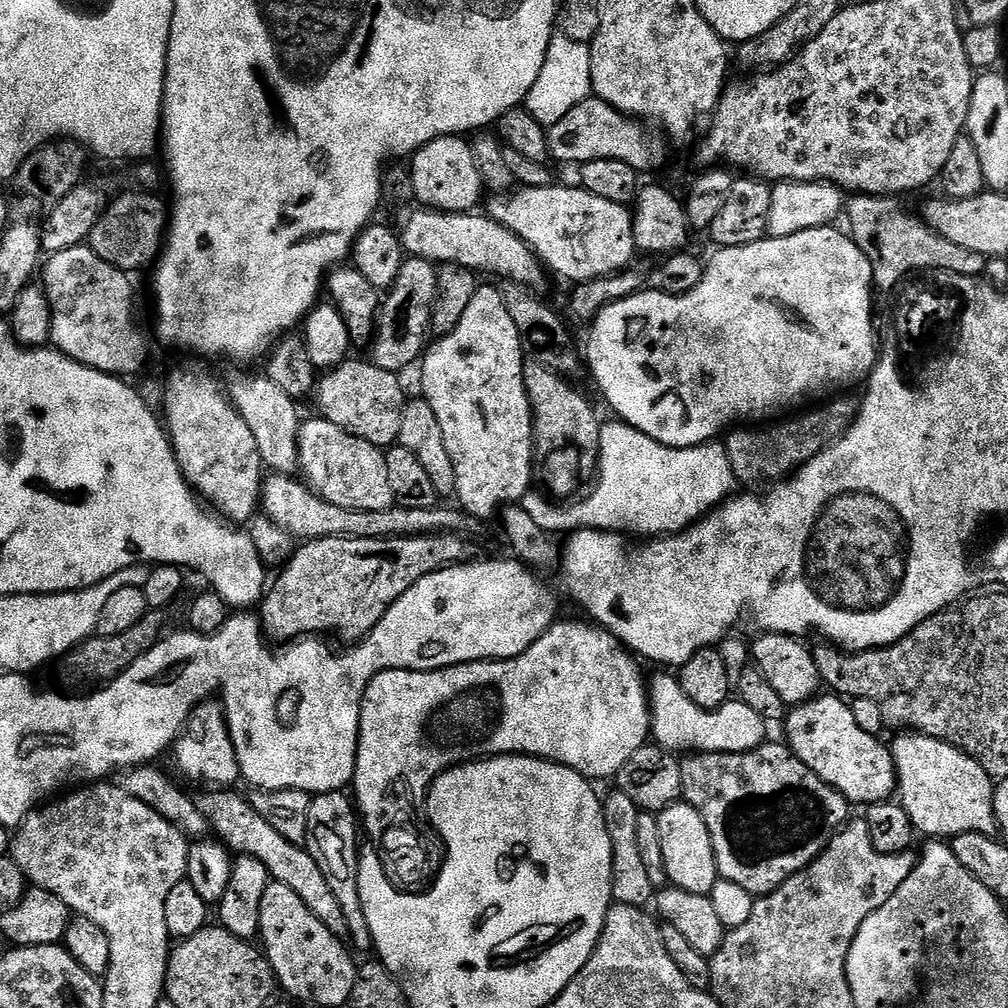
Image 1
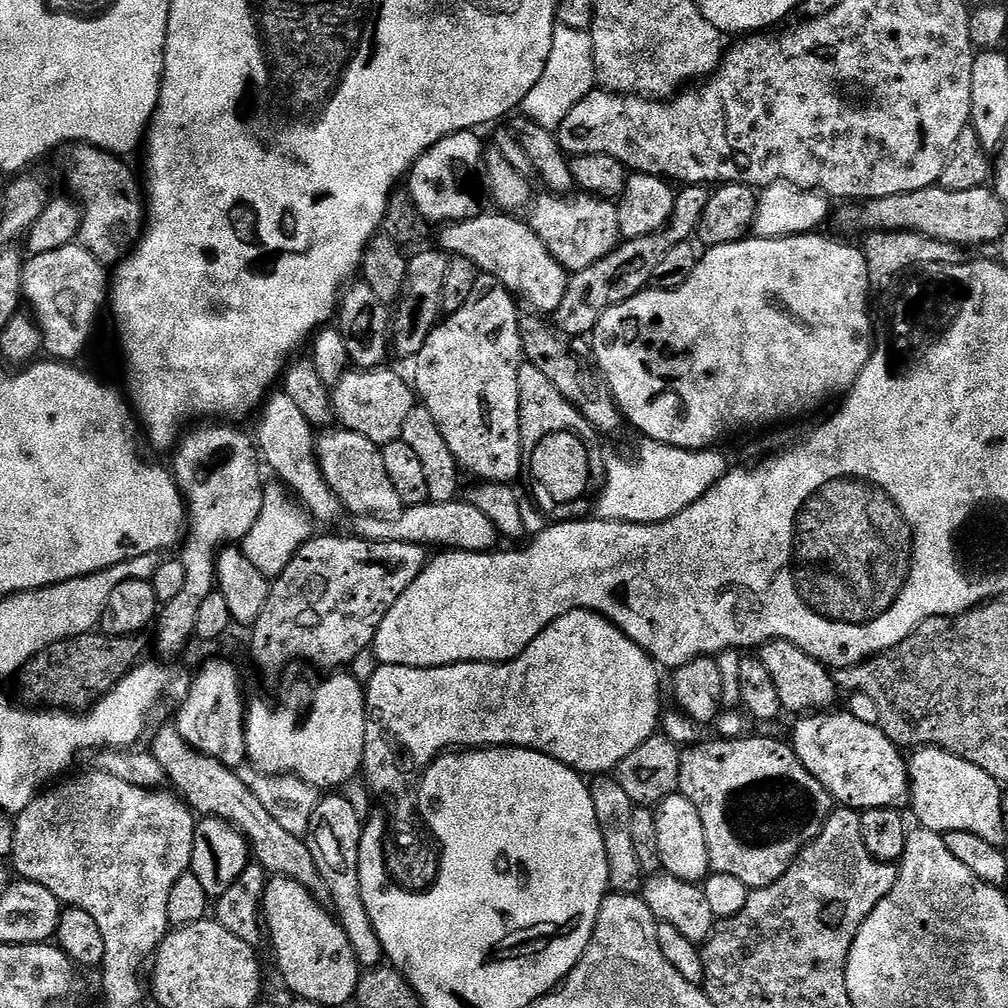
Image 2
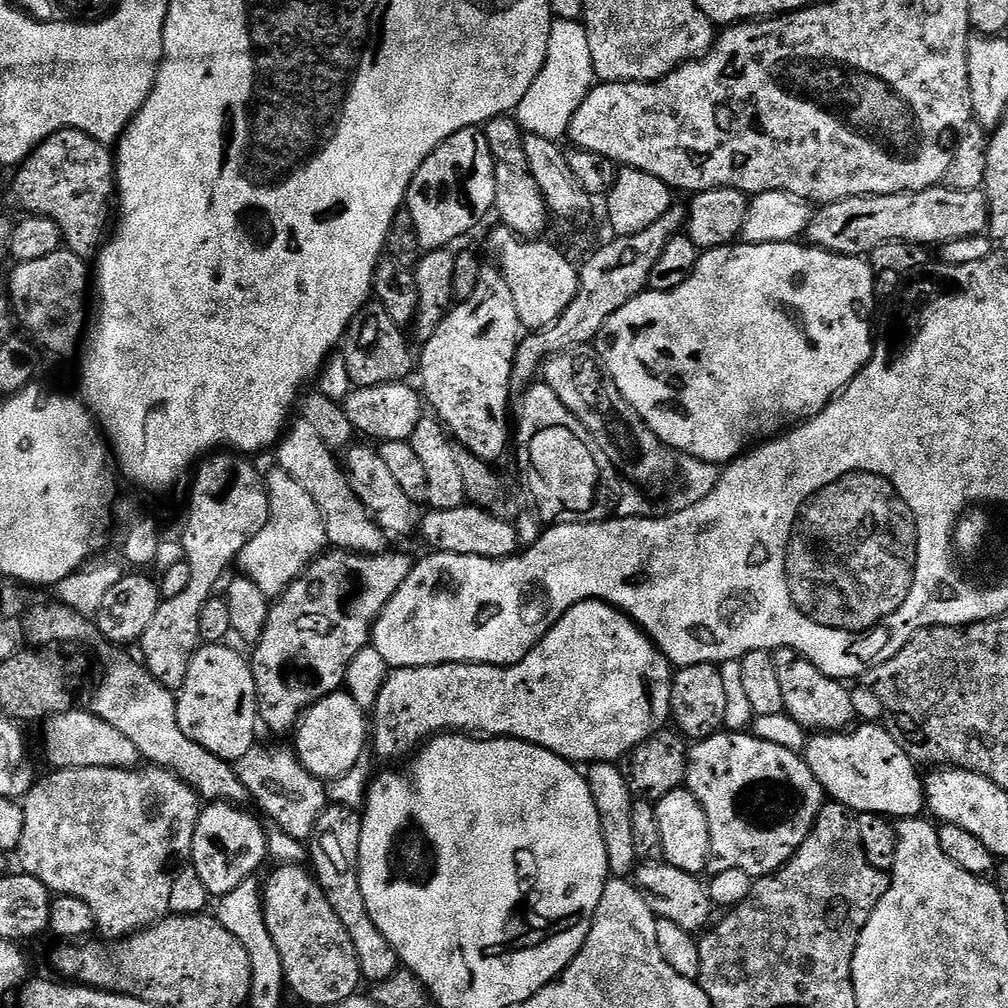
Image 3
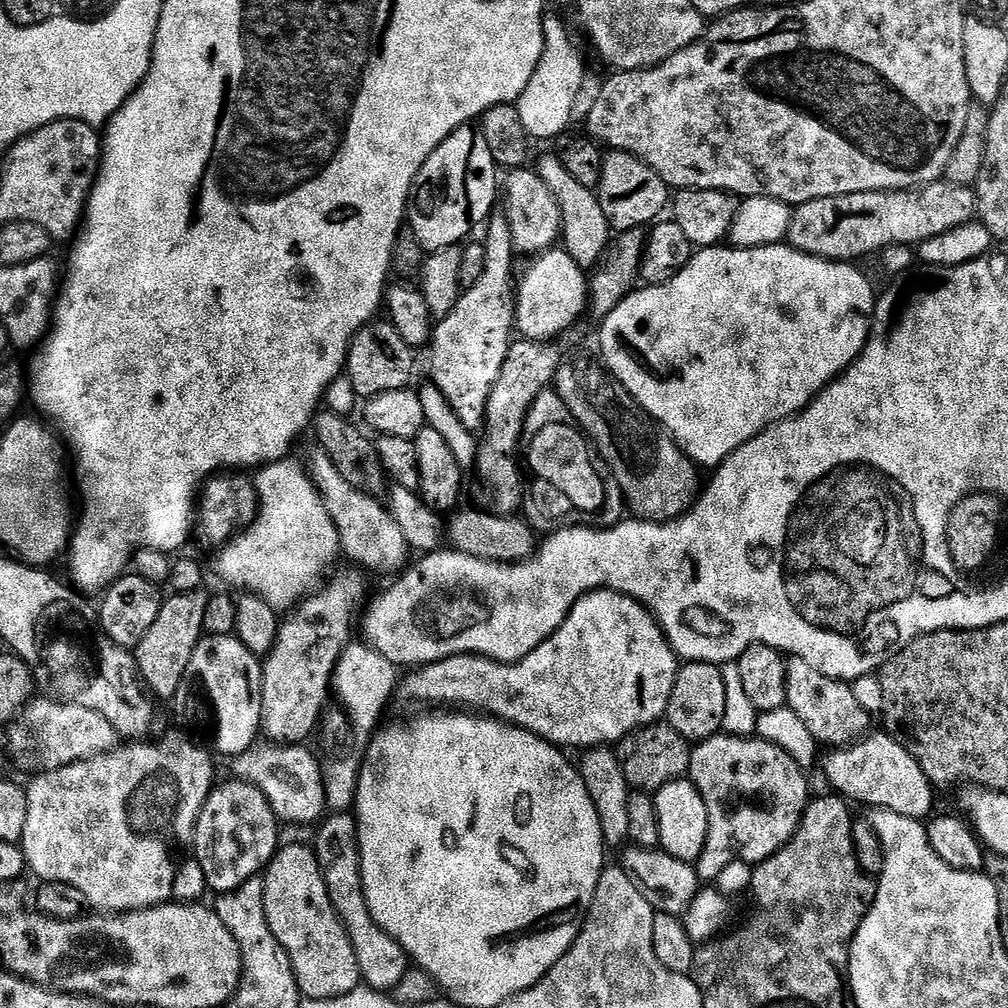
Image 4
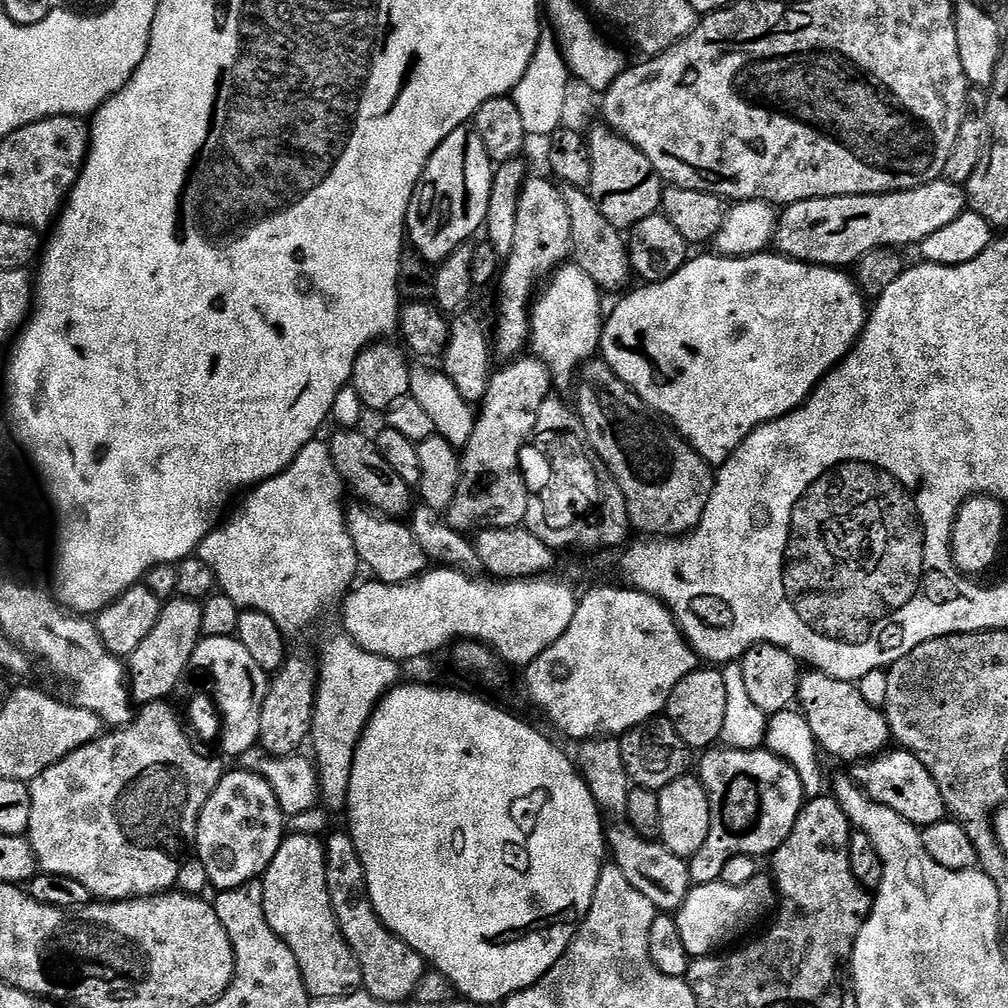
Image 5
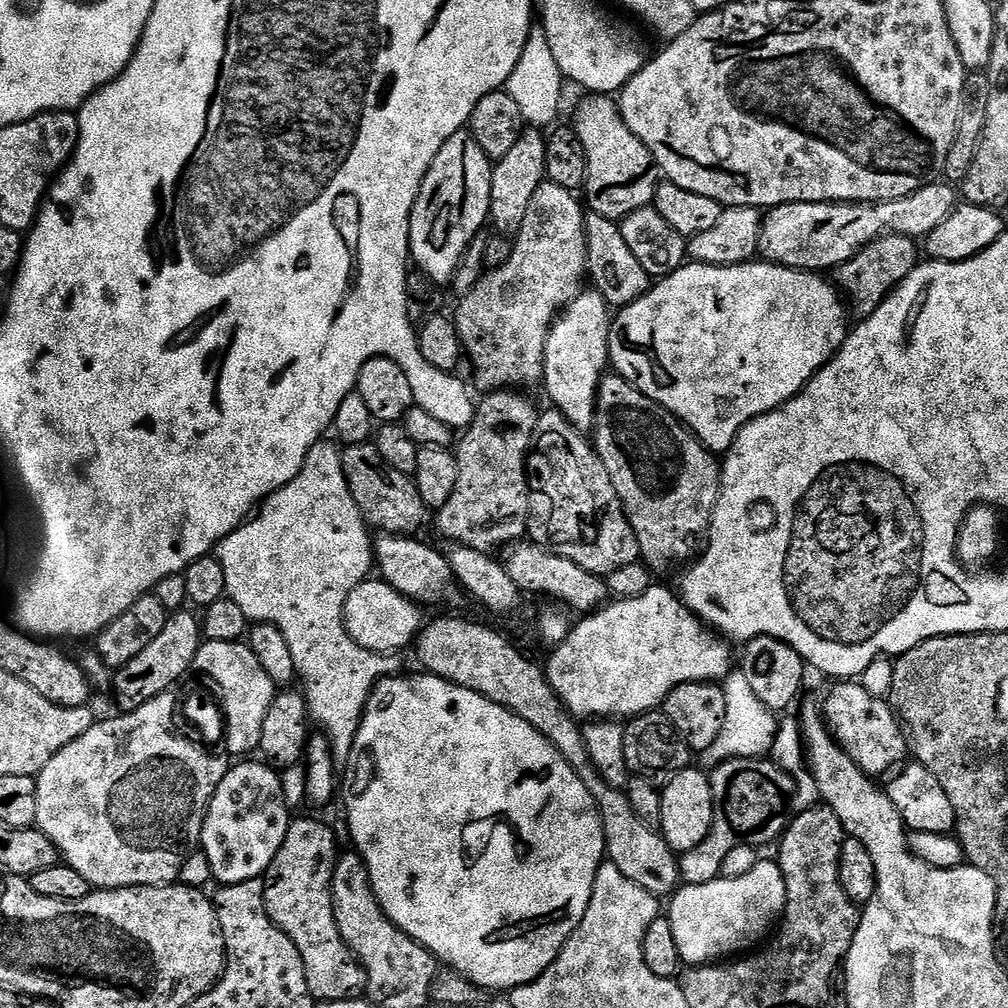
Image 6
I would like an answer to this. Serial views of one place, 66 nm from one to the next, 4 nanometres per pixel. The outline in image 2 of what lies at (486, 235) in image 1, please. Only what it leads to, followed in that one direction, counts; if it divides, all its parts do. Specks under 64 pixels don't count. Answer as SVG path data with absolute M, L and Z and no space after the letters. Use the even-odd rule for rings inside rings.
M481 214L469 220L460 220L456 224L445 224L439 229L439 247L449 257L470 258L474 266L483 275L498 278L502 286L515 294L521 301L529 304L536 314L551 314L558 310L562 297L566 294L568 269L563 268L546 250L542 238L533 231L531 225L524 224L512 214ZM524 299L524 300L523 300ZM545 312L545 313L544 313Z

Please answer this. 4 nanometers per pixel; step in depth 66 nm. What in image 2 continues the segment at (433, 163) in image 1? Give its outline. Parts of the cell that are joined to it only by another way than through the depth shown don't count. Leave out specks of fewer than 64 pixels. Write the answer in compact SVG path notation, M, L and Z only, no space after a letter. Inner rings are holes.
M475 131L456 132L442 138L426 154L416 159L406 177L406 191L411 194L417 213L435 226L456 224L481 215L482 169L484 167L485 141L479 140Z

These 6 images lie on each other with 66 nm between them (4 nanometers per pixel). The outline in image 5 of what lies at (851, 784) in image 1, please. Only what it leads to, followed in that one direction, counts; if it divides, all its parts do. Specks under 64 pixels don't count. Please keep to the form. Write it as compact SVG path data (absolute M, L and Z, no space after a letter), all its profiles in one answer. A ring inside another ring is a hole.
M903 750L885 751L883 754L860 763L851 769L851 779L859 784L860 789L875 802L894 810L894 814L902 814L906 822L915 824L922 829L926 826L934 826L946 818L946 809L942 790L934 778L930 778L930 770L918 762L918 758L912 752Z

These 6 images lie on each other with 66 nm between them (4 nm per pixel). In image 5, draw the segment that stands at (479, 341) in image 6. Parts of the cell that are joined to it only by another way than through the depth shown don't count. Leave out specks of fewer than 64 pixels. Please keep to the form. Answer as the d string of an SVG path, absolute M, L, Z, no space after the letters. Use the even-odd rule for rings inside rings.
M529 178L520 191L514 250L510 250L503 261L498 276L500 289L496 292L496 332L494 328L494 352L497 357L516 358L529 347L530 309L534 297L542 282L547 281L569 259L572 251L570 214L566 211L563 191L551 179L548 180Z

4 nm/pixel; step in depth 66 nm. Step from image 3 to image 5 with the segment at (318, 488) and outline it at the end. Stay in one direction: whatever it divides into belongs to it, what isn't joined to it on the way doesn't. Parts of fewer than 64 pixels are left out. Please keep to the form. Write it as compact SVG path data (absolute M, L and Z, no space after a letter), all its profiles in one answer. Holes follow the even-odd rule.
M364 506L349 507L348 533L354 542L361 565L373 572L375 579L382 584L404 584L414 580L430 567L428 556L412 538L411 527L396 518L381 518L377 513Z

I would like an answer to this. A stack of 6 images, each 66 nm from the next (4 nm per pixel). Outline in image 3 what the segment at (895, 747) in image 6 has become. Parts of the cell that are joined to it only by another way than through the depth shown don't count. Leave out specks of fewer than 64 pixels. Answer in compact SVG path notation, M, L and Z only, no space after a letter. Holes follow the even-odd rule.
M789 648L775 649L772 652L772 661L774 670L778 673L778 682L782 685L785 712L809 733L842 732L857 719L852 693L847 683L822 674L822 670L818 670L818 666L814 666L812 661Z

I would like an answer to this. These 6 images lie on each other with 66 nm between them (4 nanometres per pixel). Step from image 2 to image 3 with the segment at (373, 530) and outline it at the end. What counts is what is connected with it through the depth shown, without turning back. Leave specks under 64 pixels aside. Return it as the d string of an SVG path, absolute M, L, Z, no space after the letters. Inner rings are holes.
M465 506L454 510L433 508L425 511L420 521L418 536L429 544L432 552L466 554L470 558L505 560L508 556L517 555L521 547L520 535L516 533L513 521L503 520L475 506Z

